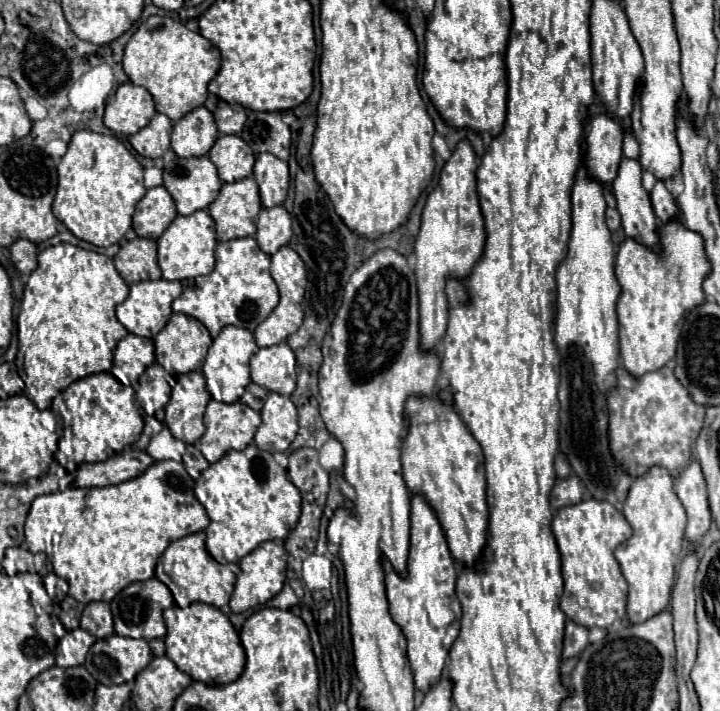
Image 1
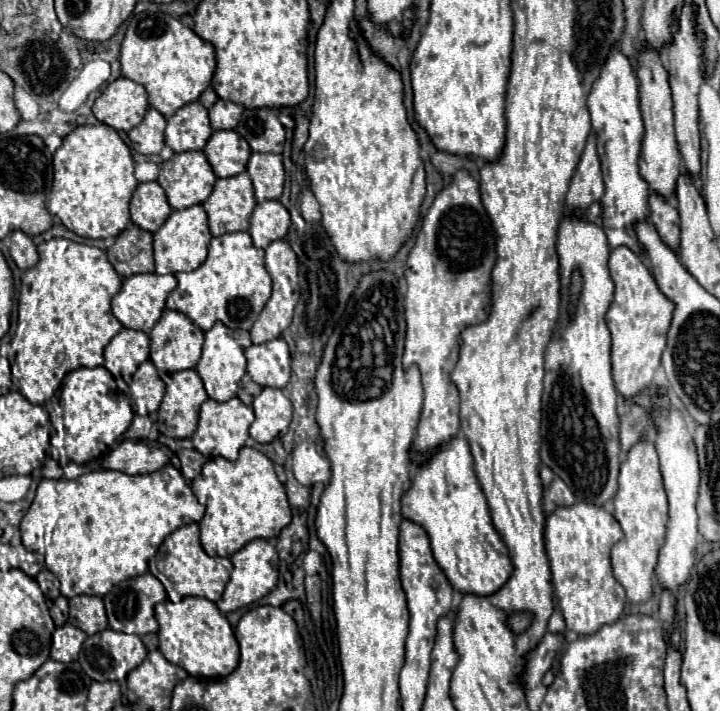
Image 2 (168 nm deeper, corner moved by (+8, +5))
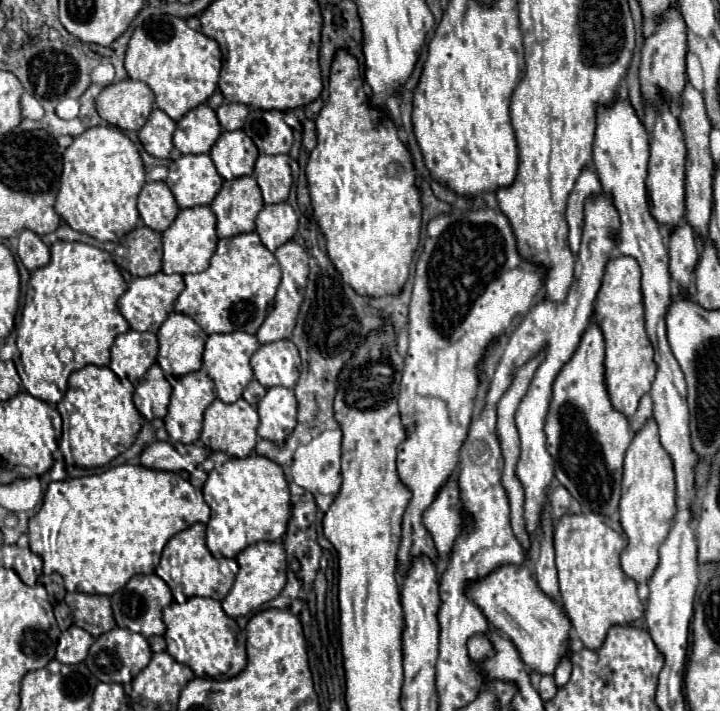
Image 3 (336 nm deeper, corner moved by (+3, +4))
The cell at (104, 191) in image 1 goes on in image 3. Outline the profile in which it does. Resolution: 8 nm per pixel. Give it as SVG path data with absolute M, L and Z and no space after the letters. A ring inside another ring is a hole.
M113 125L91 127L85 133L77 135L63 153L63 173L59 195L55 201L55 211L67 221L71 229L79 233L87 233L97 241L119 241L139 221L137 195L143 189L143 185L145 185L145 169L133 141Z

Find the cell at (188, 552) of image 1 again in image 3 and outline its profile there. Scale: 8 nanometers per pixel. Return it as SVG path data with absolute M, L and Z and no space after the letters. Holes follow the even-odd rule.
M195 523L189 529L177 533L167 543L154 572L171 587L171 593L177 599L181 599L181 597L187 599L187 597L199 595L199 597L211 597L215 601L223 601L225 595L229 593L238 571L239 565L235 559L215 558L209 553L209 549L205 545L205 525Z

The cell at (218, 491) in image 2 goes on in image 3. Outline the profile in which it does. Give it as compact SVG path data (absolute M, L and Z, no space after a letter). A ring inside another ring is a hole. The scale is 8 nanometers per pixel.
M253 453L245 459L227 459L221 467L215 467L209 473L203 485L203 495L205 503L211 507L211 521L207 523L207 547L216 558L221 558L221 555L225 558L235 558L239 551L257 541L277 541L285 535L287 521L291 517L289 487L283 469L263 455Z

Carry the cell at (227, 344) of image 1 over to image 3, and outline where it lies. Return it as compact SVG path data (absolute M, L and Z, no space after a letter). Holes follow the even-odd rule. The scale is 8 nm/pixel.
M235 331L235 333L215 333L209 335L205 341L205 353L203 353L203 365L207 375L211 377L211 381L215 383L215 391L217 397L223 403L235 403L241 393L245 391L247 383L253 379L253 371L249 365L251 355L259 349L259 341L255 335L243 333L243 331Z

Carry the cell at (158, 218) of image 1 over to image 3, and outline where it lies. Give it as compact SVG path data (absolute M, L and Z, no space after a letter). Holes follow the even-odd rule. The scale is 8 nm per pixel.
M163 181L147 183L141 189L137 209L143 223L159 233L163 233L175 221L179 213L179 205L175 203L173 193Z

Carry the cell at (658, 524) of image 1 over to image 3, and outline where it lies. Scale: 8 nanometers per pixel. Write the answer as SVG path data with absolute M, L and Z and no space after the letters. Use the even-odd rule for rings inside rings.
M653 419L635 433L631 447L625 455L623 479L621 479L621 527L627 533L627 547L621 553L621 567L627 577L637 583L647 583L659 563L657 549L667 537L671 519L675 515L675 473L673 463L659 443L657 425Z

